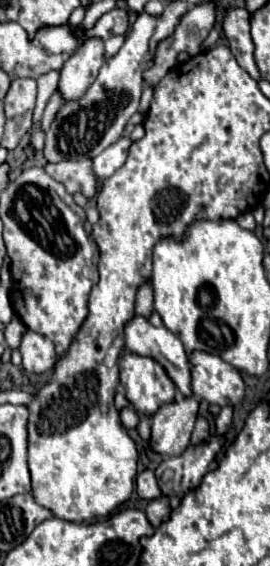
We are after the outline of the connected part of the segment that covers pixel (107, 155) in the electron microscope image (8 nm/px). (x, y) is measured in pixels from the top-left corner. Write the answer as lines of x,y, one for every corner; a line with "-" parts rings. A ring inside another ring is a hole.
121,137
115,145
107,147
99,157
93,159
93,169
95,169
95,175
99,179
107,179
111,177
115,171
119,171
125,161
127,161
127,153
129,153
129,147
131,147
133,139
131,137

